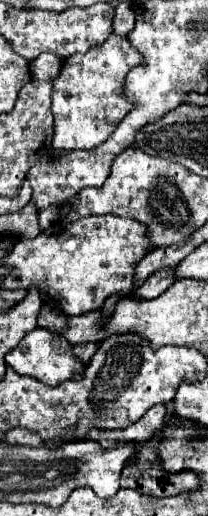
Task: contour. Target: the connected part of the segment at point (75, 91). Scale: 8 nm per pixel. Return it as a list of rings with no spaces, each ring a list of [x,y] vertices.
[[[109,36],[105,44],[91,48],[87,54],[69,56],[59,76],[53,84],[53,104],[51,112],[55,116],[55,136],[53,148],[59,150],[91,150],[103,144],[113,128],[133,110],[133,104],[123,96],[125,76],[131,68],[143,62],[141,52],[137,52],[129,40],[123,36]]]

